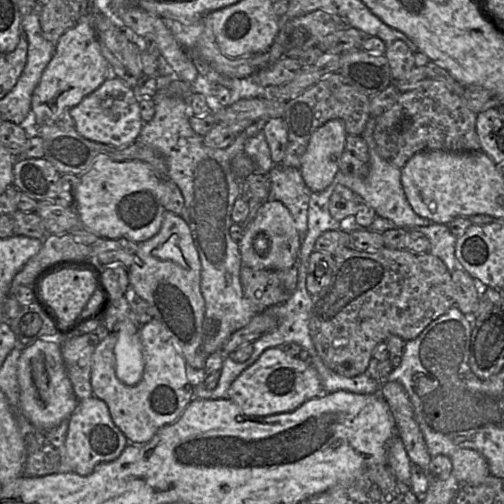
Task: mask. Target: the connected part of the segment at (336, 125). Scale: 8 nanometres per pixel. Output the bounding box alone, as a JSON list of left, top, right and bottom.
[299,119,346,192]

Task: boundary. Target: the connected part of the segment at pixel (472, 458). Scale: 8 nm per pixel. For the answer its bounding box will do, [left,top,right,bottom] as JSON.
[450,448,490,485]

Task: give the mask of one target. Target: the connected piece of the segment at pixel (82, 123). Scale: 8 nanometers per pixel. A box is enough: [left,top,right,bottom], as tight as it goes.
[69,77,144,147]

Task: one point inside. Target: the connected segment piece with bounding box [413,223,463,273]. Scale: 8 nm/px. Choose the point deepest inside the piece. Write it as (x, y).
(442, 242)

